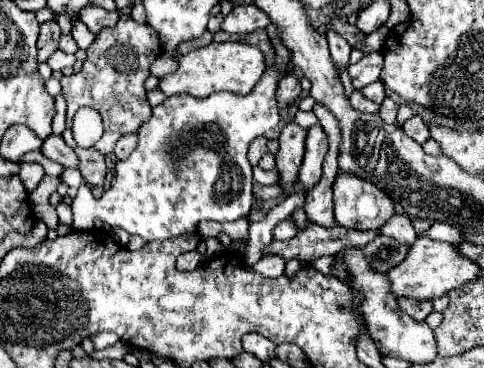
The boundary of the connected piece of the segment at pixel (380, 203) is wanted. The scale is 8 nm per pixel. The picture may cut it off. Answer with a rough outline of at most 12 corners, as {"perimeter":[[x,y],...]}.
{"perimeter":[[338,171],[334,217],[340,227],[378,229],[394,215],[376,185]]}

